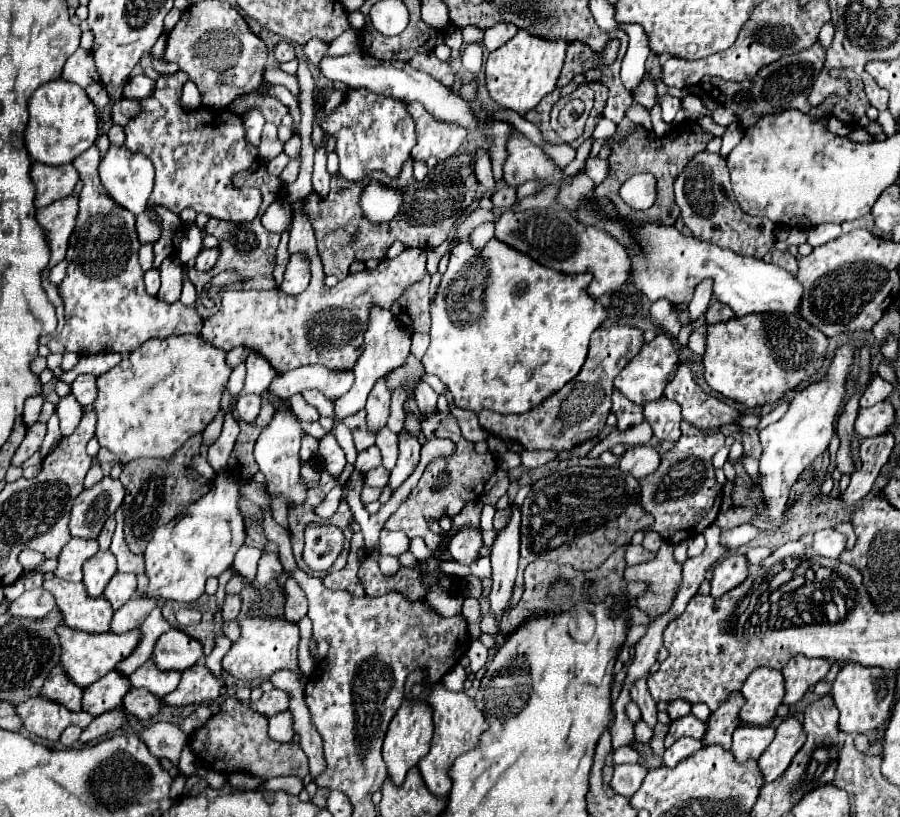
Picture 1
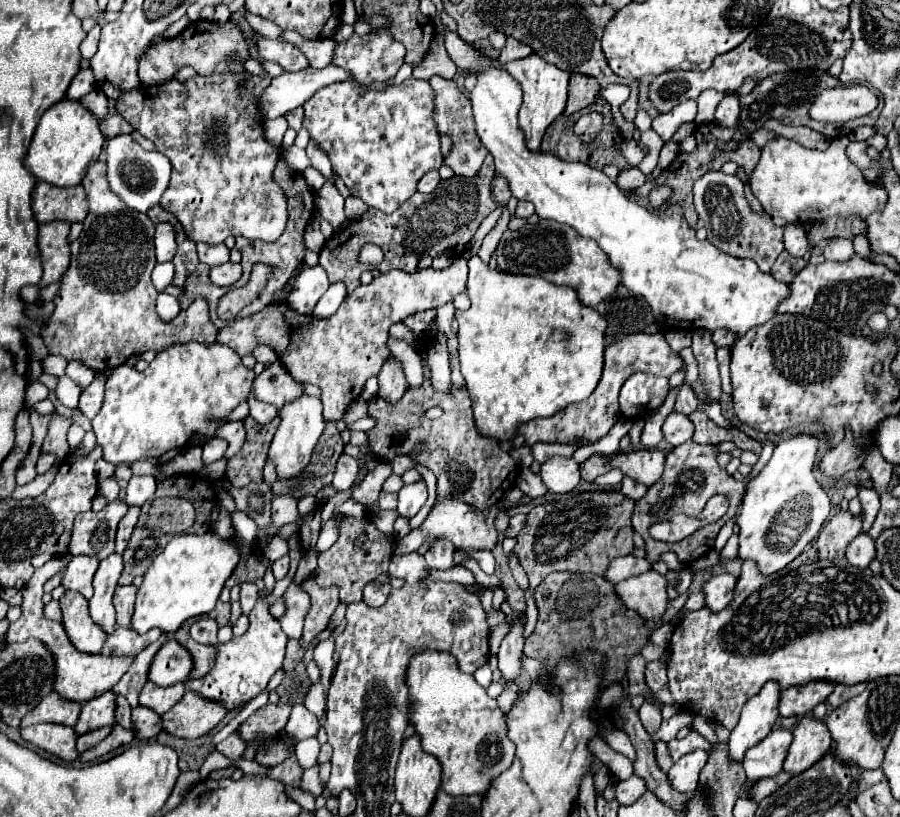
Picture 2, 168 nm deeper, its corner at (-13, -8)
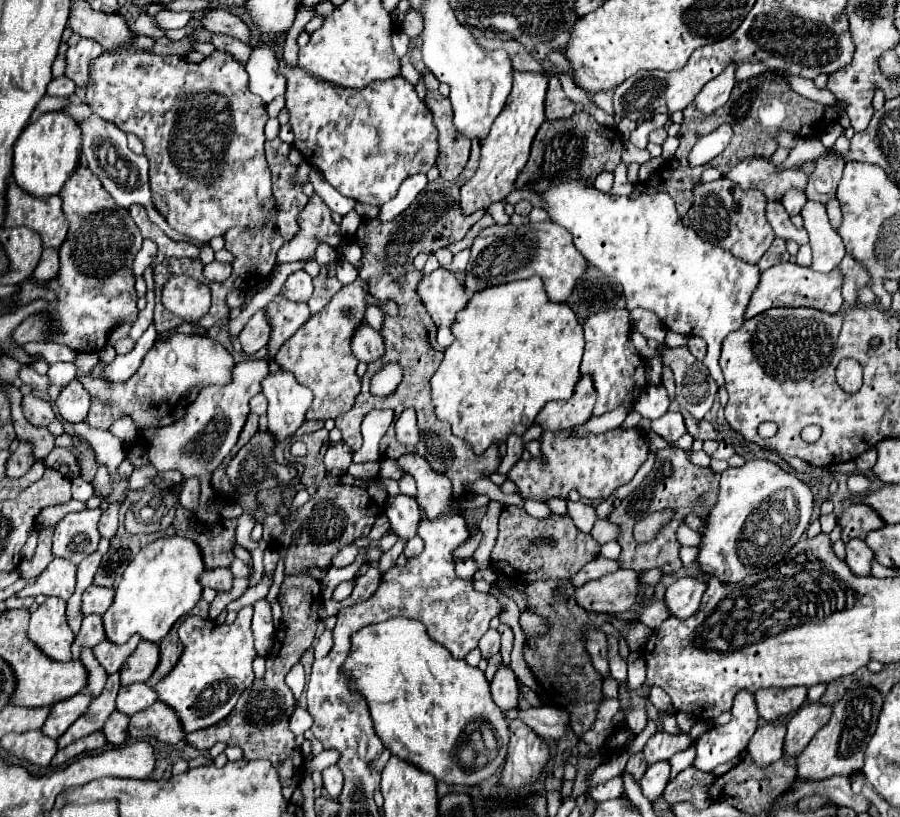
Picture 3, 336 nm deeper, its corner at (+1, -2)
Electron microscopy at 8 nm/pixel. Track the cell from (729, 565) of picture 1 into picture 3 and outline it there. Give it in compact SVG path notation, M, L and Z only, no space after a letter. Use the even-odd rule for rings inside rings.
M701 577L677 579L665 591L665 605L667 605L669 613L677 619L691 617L699 609L705 587L707 587L707 583Z

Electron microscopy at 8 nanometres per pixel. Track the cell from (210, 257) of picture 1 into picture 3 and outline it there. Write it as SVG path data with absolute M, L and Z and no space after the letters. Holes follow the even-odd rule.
M213 261L213 263L205 265L203 275L205 275L209 281L225 281L225 279L231 275L231 265L229 265L229 263Z

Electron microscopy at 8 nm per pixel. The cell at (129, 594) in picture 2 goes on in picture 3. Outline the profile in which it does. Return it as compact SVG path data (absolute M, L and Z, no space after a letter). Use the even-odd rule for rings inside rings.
M97 585L87 587L83 593L83 601L81 601L83 617L91 615L91 613L103 615L109 609L109 605L113 603L113 595L115 595L115 591L107 589L107 587L97 587Z

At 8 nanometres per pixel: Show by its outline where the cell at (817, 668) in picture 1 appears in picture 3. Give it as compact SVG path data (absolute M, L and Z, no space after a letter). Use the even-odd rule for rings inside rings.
M807 687L761 689L755 693L759 717L763 717L765 721L775 721L781 715L791 715L805 701L807 701Z

